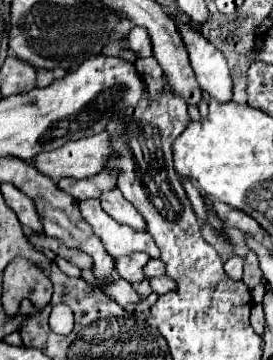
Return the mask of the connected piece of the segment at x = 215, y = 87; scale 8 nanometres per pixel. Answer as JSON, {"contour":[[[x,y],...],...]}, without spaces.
{"contour":[[[175,21],[177,31],[189,53],[197,83],[217,101],[231,101],[231,73],[223,53],[191,21]]]}

